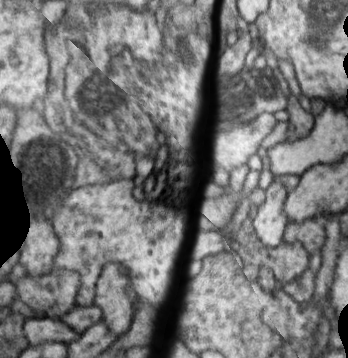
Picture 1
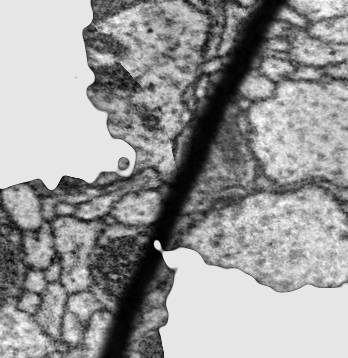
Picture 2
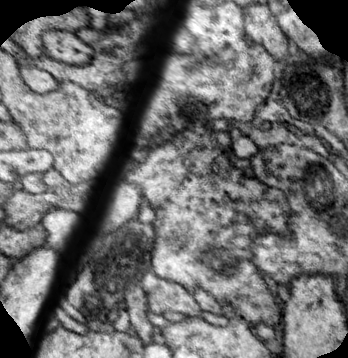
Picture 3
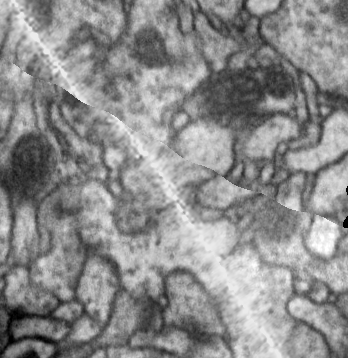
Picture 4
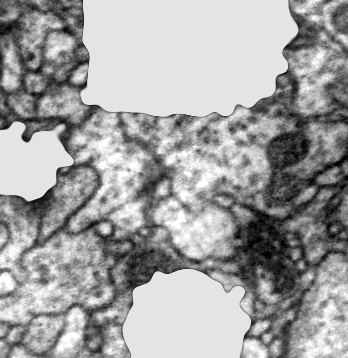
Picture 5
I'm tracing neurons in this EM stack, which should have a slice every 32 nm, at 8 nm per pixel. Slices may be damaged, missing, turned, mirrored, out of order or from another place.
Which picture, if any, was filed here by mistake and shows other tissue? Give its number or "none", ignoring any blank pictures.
2

